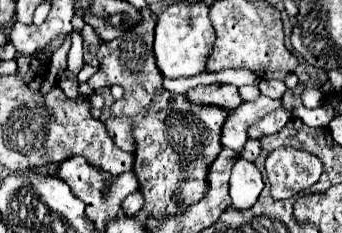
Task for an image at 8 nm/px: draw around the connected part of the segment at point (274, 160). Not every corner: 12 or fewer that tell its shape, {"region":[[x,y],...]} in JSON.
{"region":[[277,148],[265,160],[271,196],[285,200],[323,172],[313,154]]}

